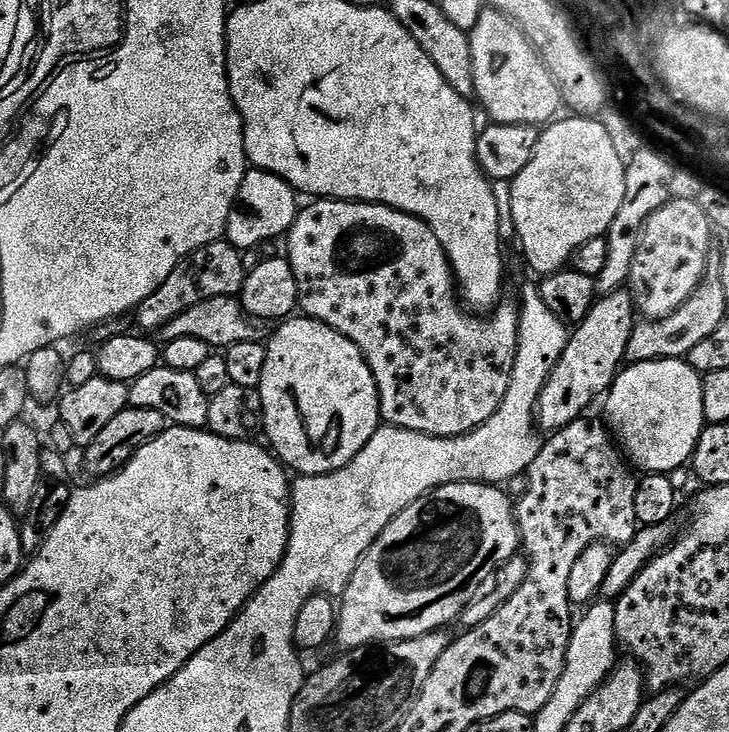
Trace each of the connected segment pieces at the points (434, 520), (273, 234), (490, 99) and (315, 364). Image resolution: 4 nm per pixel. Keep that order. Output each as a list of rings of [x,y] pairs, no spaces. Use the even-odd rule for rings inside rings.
[[[473,482],[444,484],[433,489],[432,492],[428,492],[418,498],[412,505],[406,506],[382,530],[381,536],[373,542],[370,548],[366,550],[364,556],[361,557],[357,569],[354,570],[353,577],[350,578],[350,582],[346,586],[344,595],[338,604],[338,619],[334,633],[335,643],[340,643],[341,649],[351,650],[353,648],[376,646],[381,642],[390,640],[409,640],[410,638],[418,638],[422,634],[430,634],[431,632],[447,629],[449,627],[447,624],[451,620],[452,623],[459,621],[462,610],[466,610],[466,606],[470,606],[470,602],[474,602],[474,598],[478,598],[482,586],[486,586],[487,580],[490,579],[490,574],[494,574],[494,570],[498,570],[498,566],[502,566],[502,562],[506,562],[511,556],[517,555],[521,551],[521,548],[520,527],[516,524],[514,500],[503,487],[483,482]]]
[[[249,167],[248,173],[242,178],[242,186],[238,190],[236,200],[232,203],[224,236],[241,250],[268,244],[279,236],[280,239],[287,237],[288,231],[296,221],[298,211],[296,199],[298,199],[296,189],[291,188],[282,178],[278,178],[278,174]]]
[[[486,10],[470,33],[474,58],[475,99],[488,111],[488,120],[497,124],[547,125],[562,108],[554,78],[540,61],[532,43],[500,12]]]
[[[289,318],[283,321],[277,327],[280,329],[269,340],[266,340],[266,366],[262,369],[262,382],[258,389],[262,398],[262,410],[264,411],[264,426],[262,430],[266,435],[270,436],[270,442],[272,443],[271,451],[276,459],[284,465],[285,469],[301,476],[328,475],[332,471],[338,471],[338,469],[346,467],[366,444],[370,442],[375,432],[381,427],[380,395],[378,394],[378,386],[374,382],[374,374],[368,365],[368,360],[360,353],[358,346],[354,346],[354,342],[350,342],[350,338],[338,334],[338,330],[334,330],[317,320],[311,318],[296,319]]]

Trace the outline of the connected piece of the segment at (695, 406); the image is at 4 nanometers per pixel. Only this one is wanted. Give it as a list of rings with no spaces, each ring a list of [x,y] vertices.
[[[684,358],[629,363],[608,389],[603,404],[603,415],[619,447],[637,469],[644,468],[640,470],[648,474],[672,474],[675,473],[675,468],[680,468],[683,464],[685,467],[692,459],[701,430],[706,426],[702,414],[702,376],[692,369]]]

